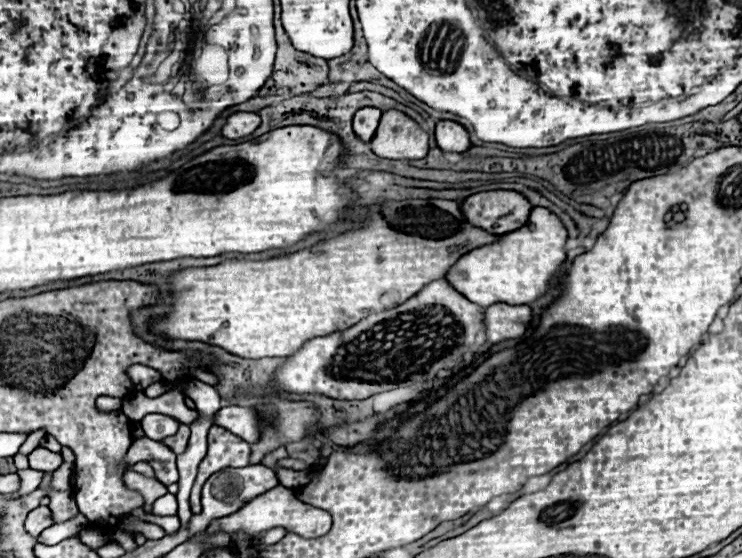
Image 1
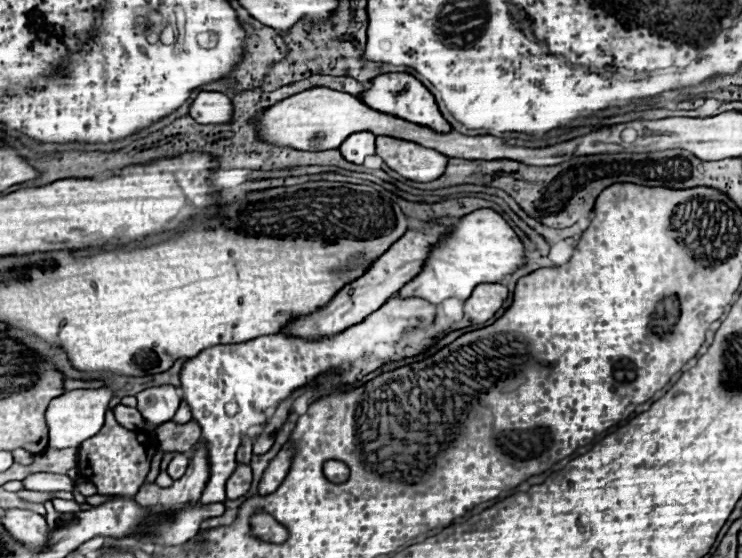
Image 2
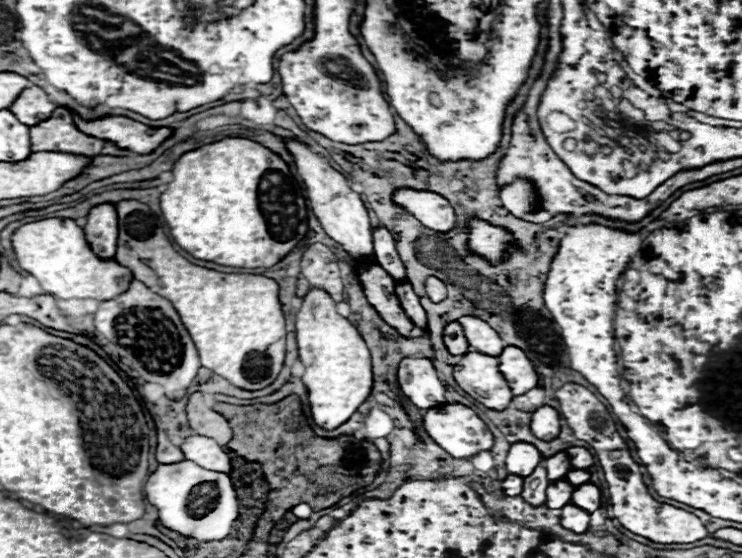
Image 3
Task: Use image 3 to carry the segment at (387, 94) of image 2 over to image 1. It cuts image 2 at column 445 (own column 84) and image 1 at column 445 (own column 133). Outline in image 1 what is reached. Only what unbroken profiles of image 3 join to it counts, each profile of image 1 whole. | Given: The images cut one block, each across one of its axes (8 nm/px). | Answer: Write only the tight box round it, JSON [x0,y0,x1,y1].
[436,120,472,152]

